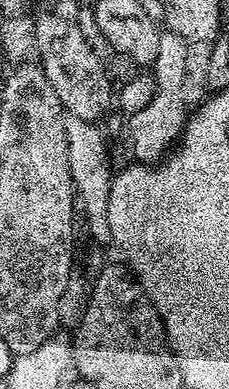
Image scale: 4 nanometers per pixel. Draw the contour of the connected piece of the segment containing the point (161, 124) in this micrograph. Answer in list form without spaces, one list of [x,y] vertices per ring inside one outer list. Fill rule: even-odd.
[[[165,30],[159,38],[159,54],[151,64],[155,85],[151,102],[143,110],[132,113],[129,120],[129,144],[133,147],[132,159],[137,162],[157,162],[174,145],[185,130],[185,75],[191,71],[187,58],[187,41],[174,32]]]

